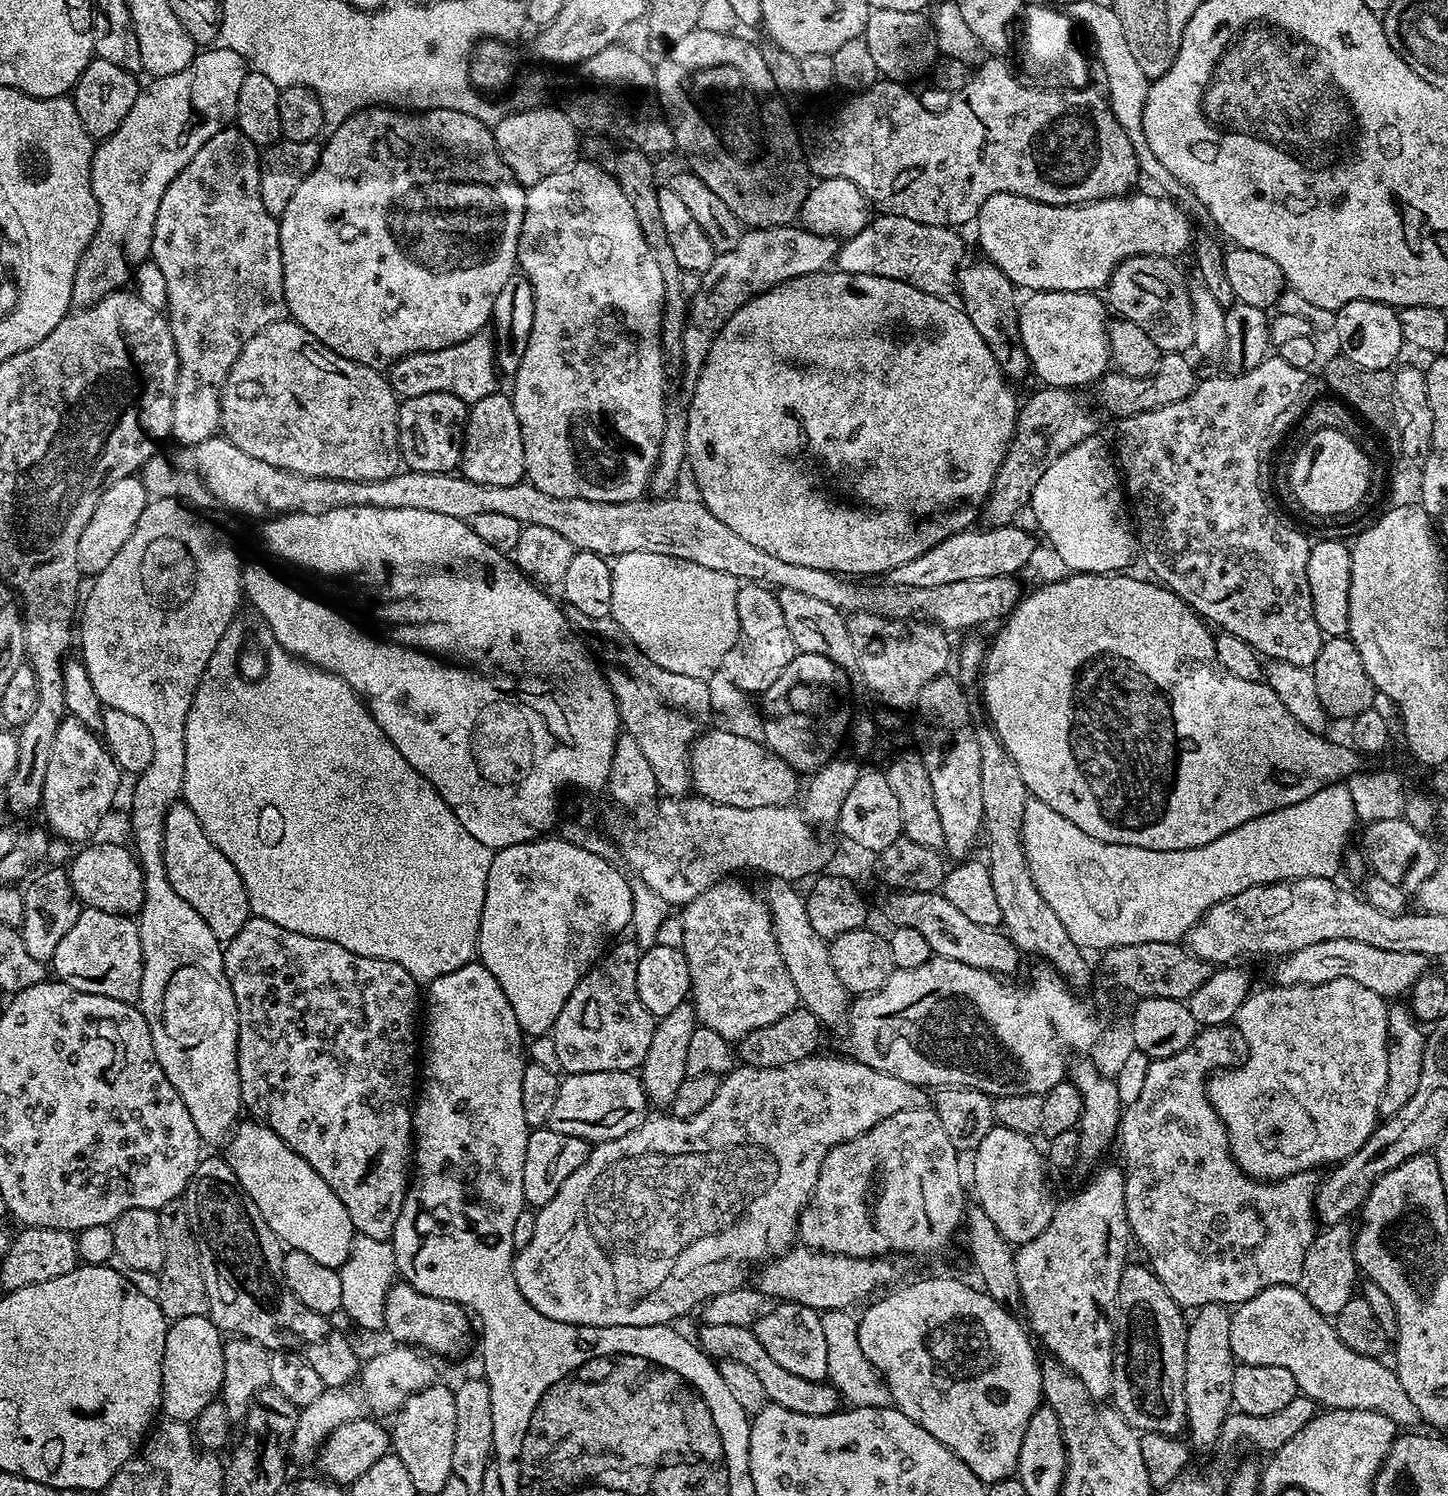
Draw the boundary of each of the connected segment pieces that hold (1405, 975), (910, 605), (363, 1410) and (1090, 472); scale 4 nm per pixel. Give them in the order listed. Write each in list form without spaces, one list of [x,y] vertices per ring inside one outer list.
[[[1334,938],[1334,942],[1314,942],[1314,946],[1302,946],[1302,950],[1294,950],[1275,961],[1276,984],[1282,986],[1298,986],[1299,984],[1321,984],[1332,982],[1338,978],[1346,978],[1358,982],[1358,986],[1366,986],[1366,990],[1374,990],[1374,994],[1385,998],[1400,998],[1412,987],[1414,982],[1429,967],[1429,957],[1422,954],[1398,954],[1398,950],[1377,950],[1374,946],[1366,946],[1366,942],[1350,942],[1346,938]]]
[[[217,434],[206,438],[206,442],[194,442],[186,444],[175,449],[177,452],[173,456],[172,461],[162,455],[162,452],[153,453],[140,469],[140,477],[143,486],[147,489],[151,497],[157,499],[177,499],[181,502],[187,502],[189,505],[195,506],[200,510],[208,510],[204,508],[225,508],[228,512],[241,512],[244,516],[260,516],[259,518],[271,518],[279,516],[286,512],[301,512],[303,510],[319,510],[321,508],[337,508],[338,506],[382,506],[383,508],[414,508],[416,510],[434,510],[434,514],[446,514],[450,518],[458,518],[459,520],[472,521],[474,514],[502,514],[509,518],[514,518],[514,522],[518,522],[521,526],[533,524],[534,526],[546,526],[549,530],[554,530],[558,534],[562,534],[562,538],[566,538],[566,542],[570,542],[573,550],[578,552],[593,552],[605,558],[615,558],[622,554],[630,554],[631,552],[649,552],[650,554],[666,554],[670,558],[682,558],[686,562],[695,562],[697,566],[706,566],[706,570],[718,570],[722,574],[730,574],[738,582],[751,582],[754,584],[767,585],[768,588],[779,590],[799,590],[802,594],[811,594],[813,598],[819,598],[822,602],[830,602],[830,606],[834,606],[845,614],[853,612],[873,612],[879,616],[895,616],[897,618],[919,618],[921,620],[931,620],[932,623],[940,625],[945,630],[953,630],[952,628],[972,628],[968,630],[976,630],[979,624],[988,624],[991,620],[999,621],[1001,618],[1007,617],[1009,612],[1015,610],[1017,604],[1022,599],[1022,591],[1020,592],[1019,579],[1016,576],[999,576],[998,578],[969,578],[967,582],[950,582],[946,586],[926,586],[925,588],[894,588],[891,586],[883,586],[884,588],[871,588],[868,582],[855,582],[853,579],[845,578],[834,572],[826,570],[814,570],[810,566],[794,566],[794,562],[785,562],[782,558],[774,558],[774,554],[768,553],[766,550],[754,546],[750,542],[745,542],[741,536],[734,530],[730,530],[730,526],[723,524],[719,518],[714,518],[714,514],[710,514],[710,510],[698,498],[687,500],[684,496],[676,496],[677,494],[669,494],[663,498],[641,498],[638,500],[627,500],[626,502],[590,502],[586,498],[554,498],[554,494],[546,494],[543,490],[538,490],[538,486],[527,482],[521,482],[512,486],[488,486],[482,482],[470,482],[470,478],[466,478],[462,474],[456,472],[413,472],[411,470],[397,471],[396,475],[386,478],[385,480],[375,480],[374,482],[354,482],[353,480],[343,480],[342,478],[318,478],[317,476],[303,476],[297,472],[290,470],[282,470],[278,466],[270,466],[270,462],[262,462],[258,458],[254,458],[250,454],[246,454],[243,450],[238,450],[238,446],[234,446],[234,442],[230,442],[223,436]]]
[[[411,1346],[388,1347],[392,1348],[363,1361],[358,1379],[351,1386],[325,1388],[322,1394],[318,1394],[318,1398],[314,1398],[314,1402],[299,1409],[290,1445],[290,1456],[293,1461],[311,1461],[324,1439],[346,1422],[363,1420],[369,1414],[384,1418],[387,1412],[389,1414],[399,1412],[408,1396],[413,1396],[418,1390],[427,1388],[433,1383],[431,1364],[433,1361],[427,1355],[421,1354]]]
[[[1099,435],[1086,438],[1078,442],[1078,446],[1070,446],[1070,450],[1062,454],[1062,458],[1054,458],[1046,474],[1038,478],[1038,486],[1034,486],[1032,495],[1031,507],[1036,515],[1037,529],[1044,531],[1044,536],[1052,543],[1057,558],[1072,574],[1120,574],[1130,569],[1128,567],[1131,566],[1132,559],[1135,561],[1138,556],[1136,530],[1114,452],[1100,439]]]

